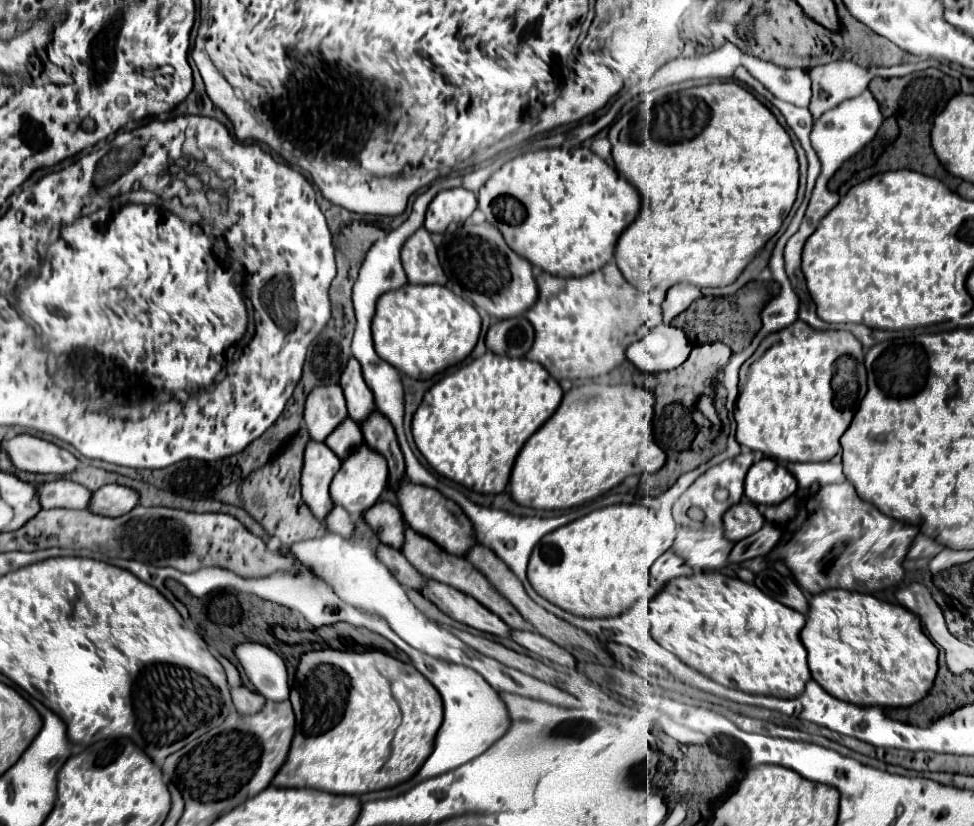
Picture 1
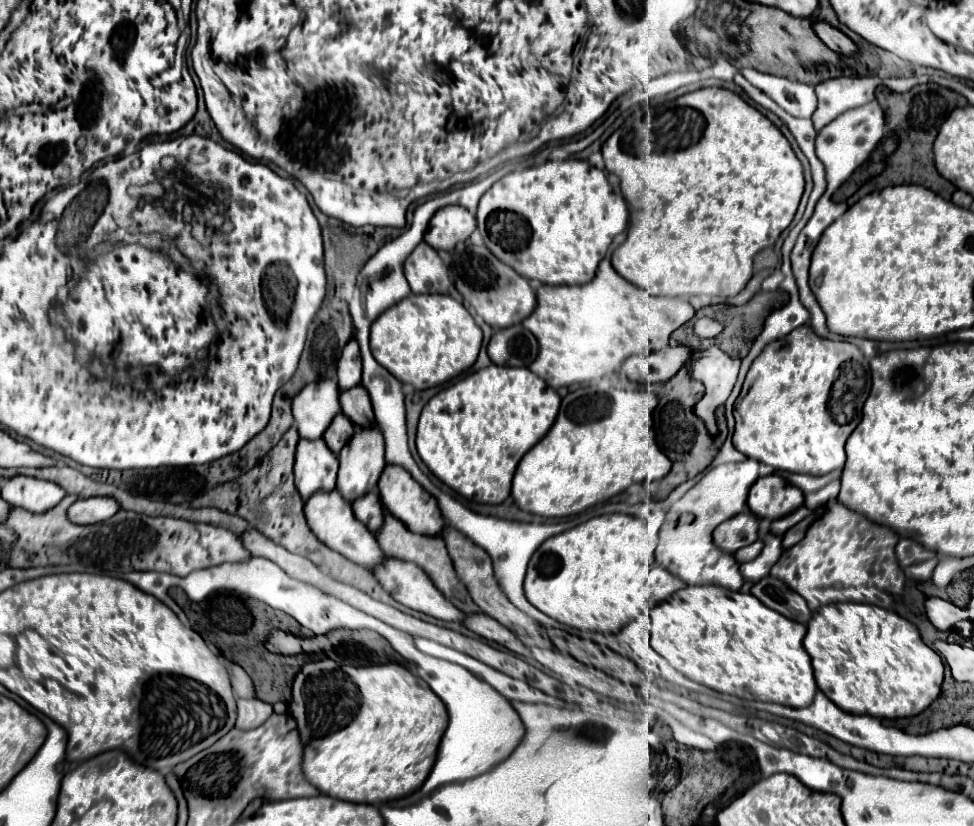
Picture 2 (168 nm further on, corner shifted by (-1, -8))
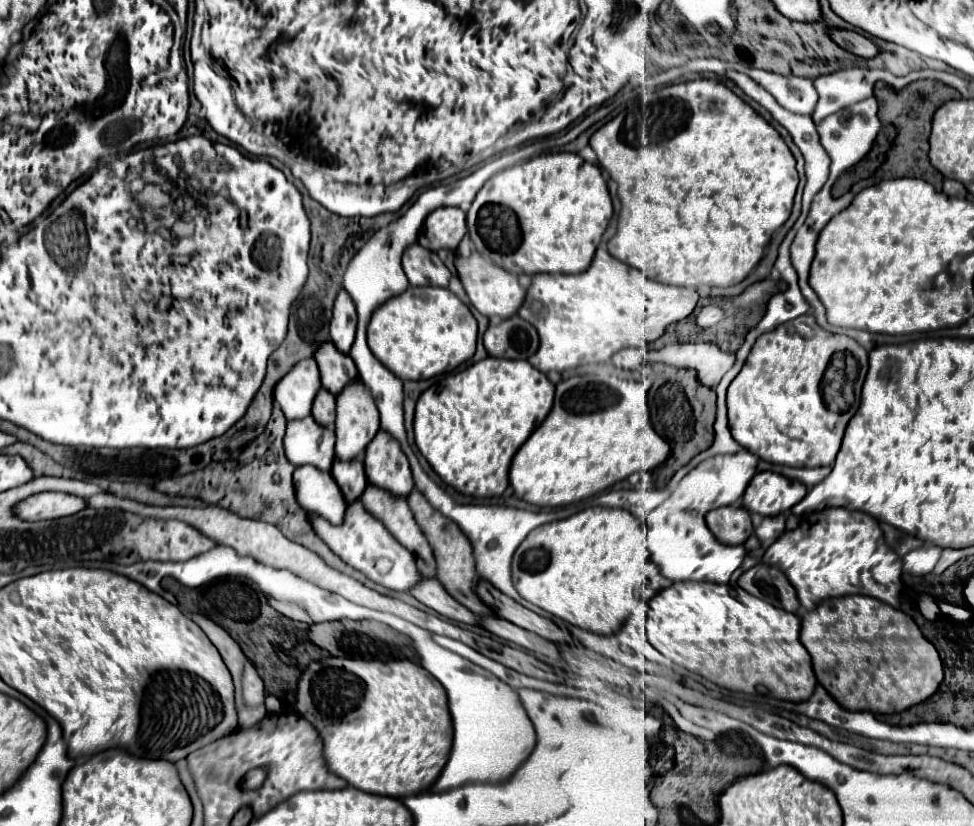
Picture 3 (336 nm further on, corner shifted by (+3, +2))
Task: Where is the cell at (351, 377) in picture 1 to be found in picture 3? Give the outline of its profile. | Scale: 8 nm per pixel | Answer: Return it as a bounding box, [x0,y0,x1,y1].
[330,290,356,354]

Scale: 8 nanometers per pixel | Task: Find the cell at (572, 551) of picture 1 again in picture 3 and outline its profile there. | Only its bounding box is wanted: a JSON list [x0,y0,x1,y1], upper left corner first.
[512,506,650,634]

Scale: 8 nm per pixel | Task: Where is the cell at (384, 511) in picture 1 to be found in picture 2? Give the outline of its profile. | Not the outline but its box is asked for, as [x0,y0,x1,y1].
[352,488,384,532]

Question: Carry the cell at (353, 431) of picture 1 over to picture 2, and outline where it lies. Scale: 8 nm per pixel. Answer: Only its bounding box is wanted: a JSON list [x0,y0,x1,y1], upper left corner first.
[322,412,354,454]

